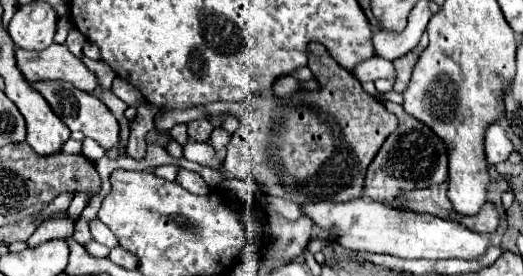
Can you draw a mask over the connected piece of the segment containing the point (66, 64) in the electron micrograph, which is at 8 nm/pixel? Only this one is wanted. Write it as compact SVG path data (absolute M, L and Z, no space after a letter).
M54 43L44 51L16 49L16 63L26 81L62 79L72 83L76 89L88 93L92 93L98 87L94 73L90 73L86 65L66 49L66 45Z

